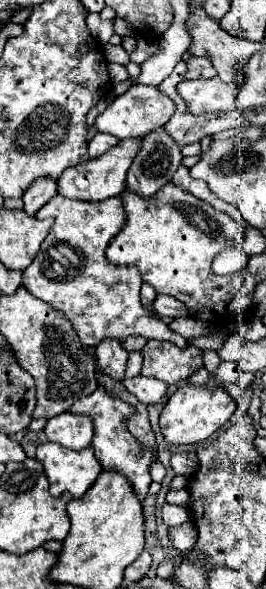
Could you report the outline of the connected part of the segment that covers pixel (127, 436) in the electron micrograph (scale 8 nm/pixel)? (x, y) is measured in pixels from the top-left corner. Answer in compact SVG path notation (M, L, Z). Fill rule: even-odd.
M99 386L93 394L83 396L83 400L79 400L77 404L73 404L69 408L69 412L83 414L83 416L89 416L93 420L95 436L93 436L91 446L95 450L95 458L101 462L103 468L115 468L115 470L123 472L131 480L131 484L133 484L139 500L143 500L147 496L147 490L149 490L149 484L151 484L149 468L151 468L151 464L155 460L155 454L149 452L149 450L145 450L137 442L137 438L127 430L125 422L131 418L131 414L135 412L135 408L131 404L127 404L125 400L121 400L121 398L113 396L111 392L107 392L103 386Z

